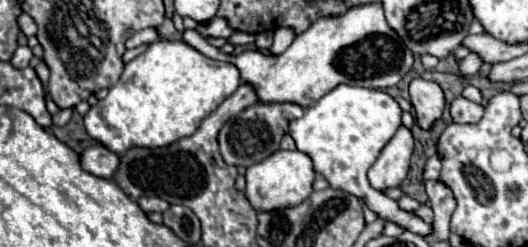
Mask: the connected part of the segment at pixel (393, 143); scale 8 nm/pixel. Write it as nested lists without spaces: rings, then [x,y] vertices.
[[[400,126],[394,138],[380,152],[378,160],[368,170],[368,180],[372,188],[384,190],[390,186],[400,186],[408,174],[412,150],[414,150],[412,132],[406,126]]]

